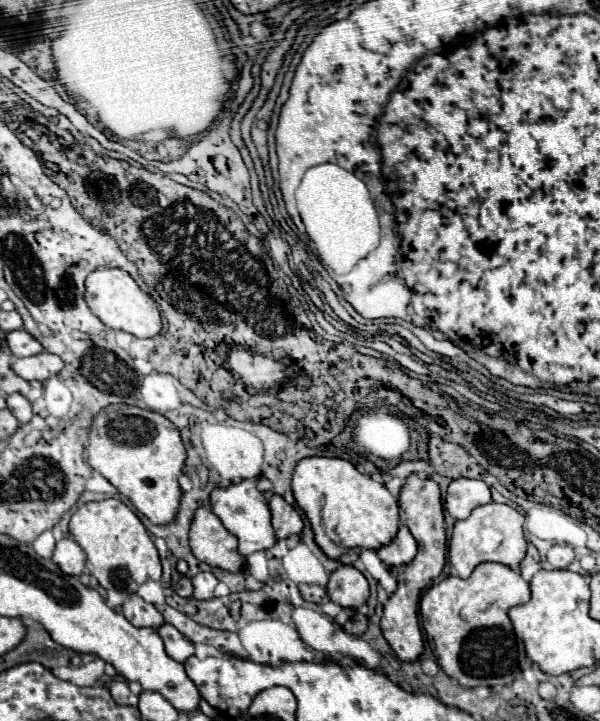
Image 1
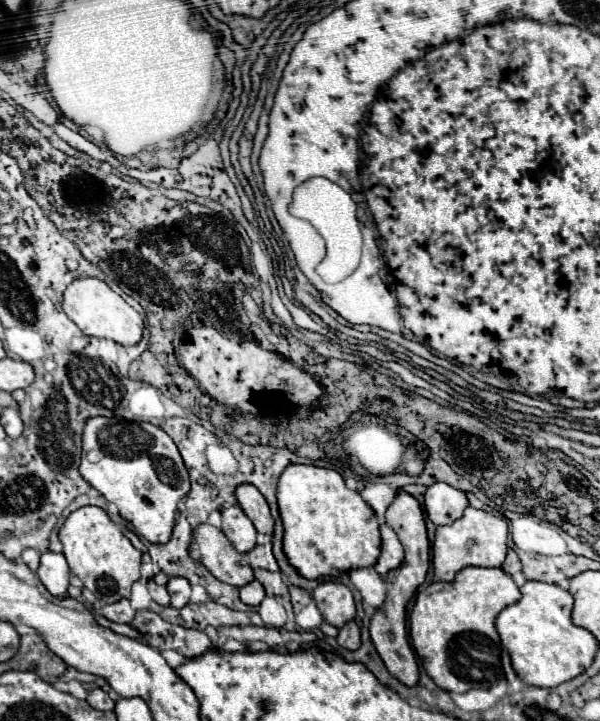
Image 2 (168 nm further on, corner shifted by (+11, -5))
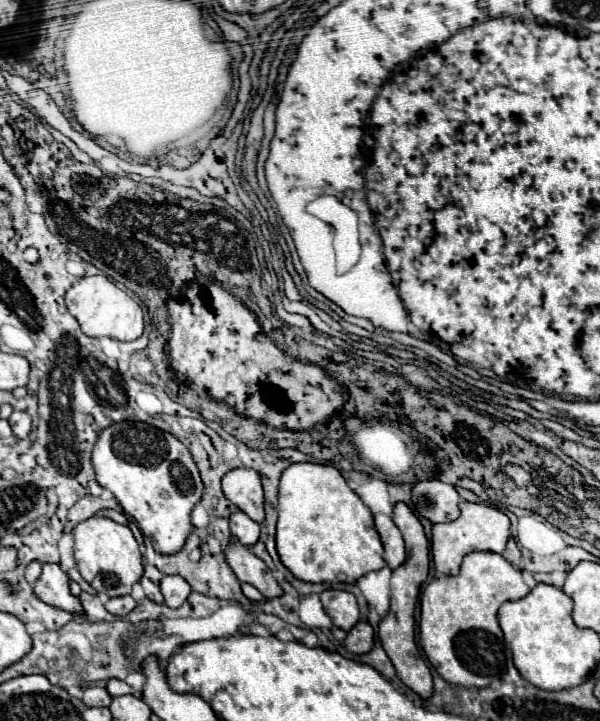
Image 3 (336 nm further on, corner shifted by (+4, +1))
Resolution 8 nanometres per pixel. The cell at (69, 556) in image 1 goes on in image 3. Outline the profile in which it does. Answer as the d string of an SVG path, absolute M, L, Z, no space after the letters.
M46 562L42 566L42 576L34 586L36 596L56 608L62 608L70 614L84 614L84 606L78 596L70 594L70 578L60 564Z

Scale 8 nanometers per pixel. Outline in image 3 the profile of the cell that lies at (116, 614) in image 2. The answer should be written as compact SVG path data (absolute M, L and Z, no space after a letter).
M118 596L118 598L110 598L106 602L106 610L114 616L128 616L132 610L136 608L136 602L132 596Z

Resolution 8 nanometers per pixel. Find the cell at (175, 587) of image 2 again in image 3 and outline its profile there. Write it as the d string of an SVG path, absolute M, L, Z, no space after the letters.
M176 574L174 576L164 576L162 582L160 582L160 590L164 594L164 604L172 606L172 608L182 606L192 592L190 584L182 576L176 576Z

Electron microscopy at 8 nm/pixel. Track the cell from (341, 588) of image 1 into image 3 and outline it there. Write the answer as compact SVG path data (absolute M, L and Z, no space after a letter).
M324 590L320 594L322 606L328 612L328 616L332 618L334 626L342 628L342 630L350 630L358 618L360 618L360 610L358 610L358 602L356 596L352 592L346 590Z

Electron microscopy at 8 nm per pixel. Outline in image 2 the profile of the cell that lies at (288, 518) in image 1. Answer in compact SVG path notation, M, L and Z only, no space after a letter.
M239 484L235 488L235 498L247 518L257 524L257 532L271 534L273 532L273 518L263 494L253 484Z

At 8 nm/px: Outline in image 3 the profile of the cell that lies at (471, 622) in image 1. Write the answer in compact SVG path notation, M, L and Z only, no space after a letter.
M494 552L466 554L458 576L434 578L420 596L420 648L436 672L450 684L484 688L506 670L504 634L498 624L498 608L508 600L520 600L530 592L522 572Z

